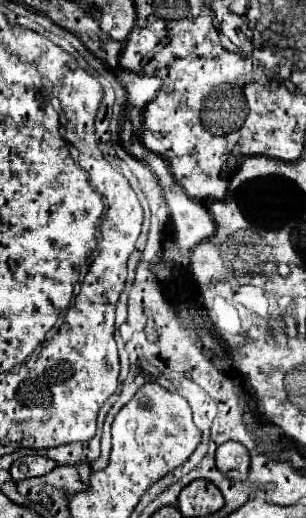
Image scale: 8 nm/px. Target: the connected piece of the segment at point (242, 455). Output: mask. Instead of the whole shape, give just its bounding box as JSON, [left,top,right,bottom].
[216,442,250,480]

